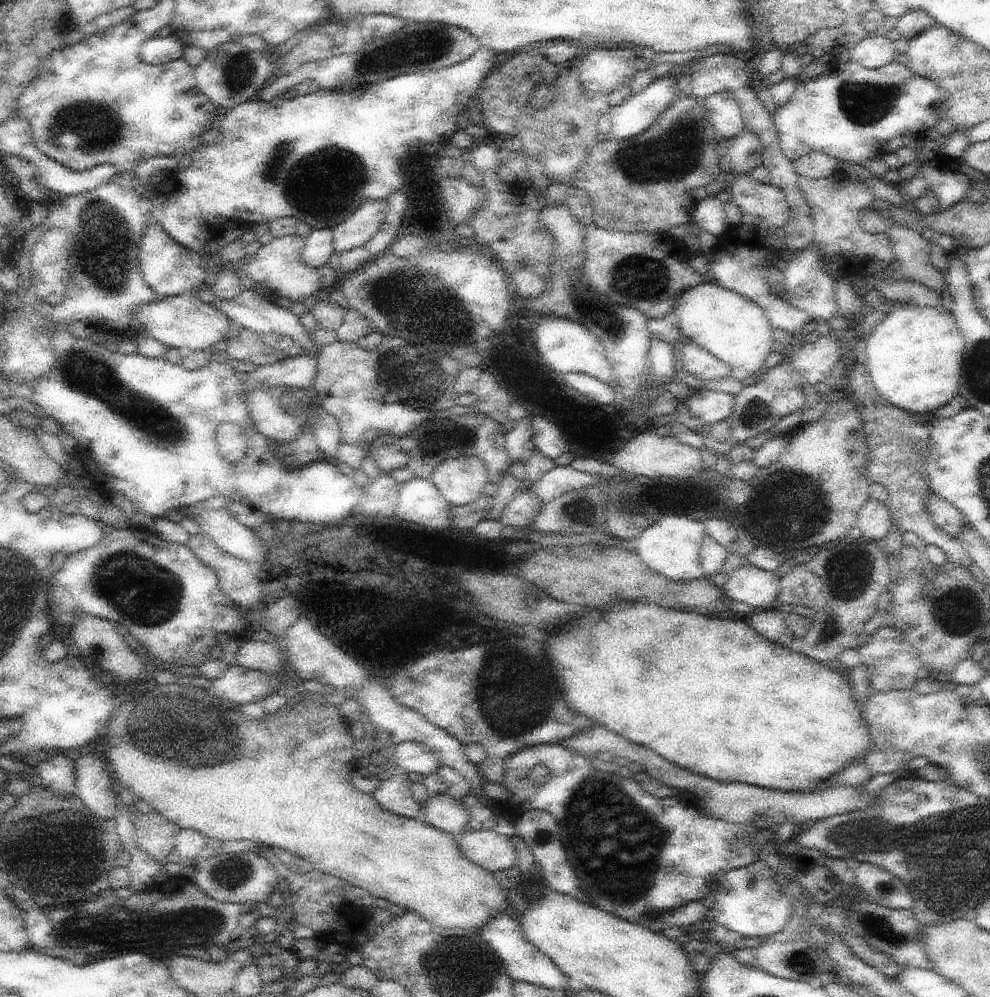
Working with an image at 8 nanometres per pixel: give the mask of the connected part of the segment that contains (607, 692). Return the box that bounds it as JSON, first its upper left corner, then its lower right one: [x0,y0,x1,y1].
[547,602,873,792]

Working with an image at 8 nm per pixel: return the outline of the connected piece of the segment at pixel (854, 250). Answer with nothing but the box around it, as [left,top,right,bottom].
[799,170,897,280]

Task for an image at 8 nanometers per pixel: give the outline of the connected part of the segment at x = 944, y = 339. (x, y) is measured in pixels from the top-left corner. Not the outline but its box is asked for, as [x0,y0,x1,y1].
[863,302,963,414]

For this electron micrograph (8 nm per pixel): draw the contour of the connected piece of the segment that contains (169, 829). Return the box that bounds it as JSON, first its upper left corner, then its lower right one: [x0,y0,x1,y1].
[135,812,181,866]

